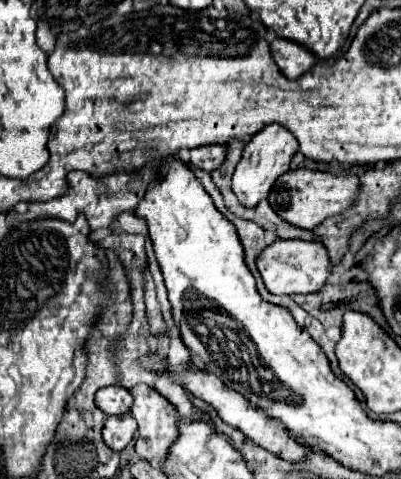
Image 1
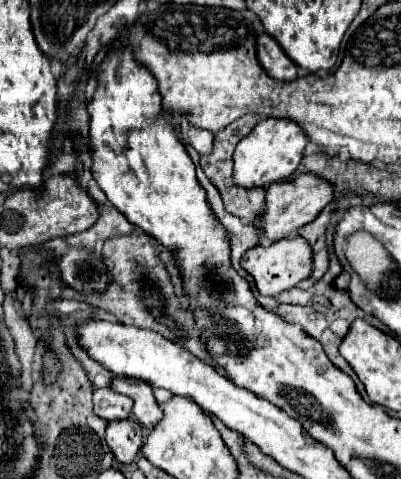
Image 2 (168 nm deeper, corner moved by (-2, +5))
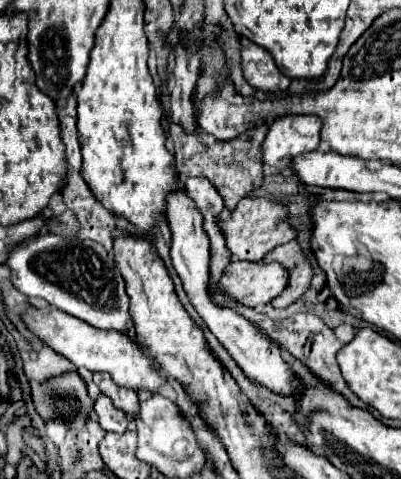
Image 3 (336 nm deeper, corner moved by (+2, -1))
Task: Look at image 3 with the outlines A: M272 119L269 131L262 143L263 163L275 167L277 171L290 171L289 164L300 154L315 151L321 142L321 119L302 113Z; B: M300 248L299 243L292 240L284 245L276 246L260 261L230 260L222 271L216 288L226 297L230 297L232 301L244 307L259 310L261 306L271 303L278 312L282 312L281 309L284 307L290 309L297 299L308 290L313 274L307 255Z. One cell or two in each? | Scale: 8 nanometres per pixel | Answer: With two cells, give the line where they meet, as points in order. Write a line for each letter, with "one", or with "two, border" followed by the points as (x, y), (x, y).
A: one
B: two, border (260, 260), (267, 263), (275, 261), (287, 273), (286, 286), (271, 302)

